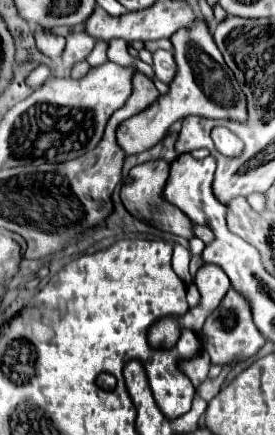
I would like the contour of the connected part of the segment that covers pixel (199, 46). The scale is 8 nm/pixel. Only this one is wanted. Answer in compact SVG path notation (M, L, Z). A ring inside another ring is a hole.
M201 21L197 29L181 29L181 33L173 37L173 45L179 71L173 83L169 85L169 93L161 95L159 101L153 103L149 109L123 121L117 127L117 143L127 155L137 155L151 149L165 137L167 129L177 119L183 119L187 115L201 115L209 119L233 119L241 123L247 119L245 93L239 87L233 71L227 67L221 51L217 49L207 23Z

